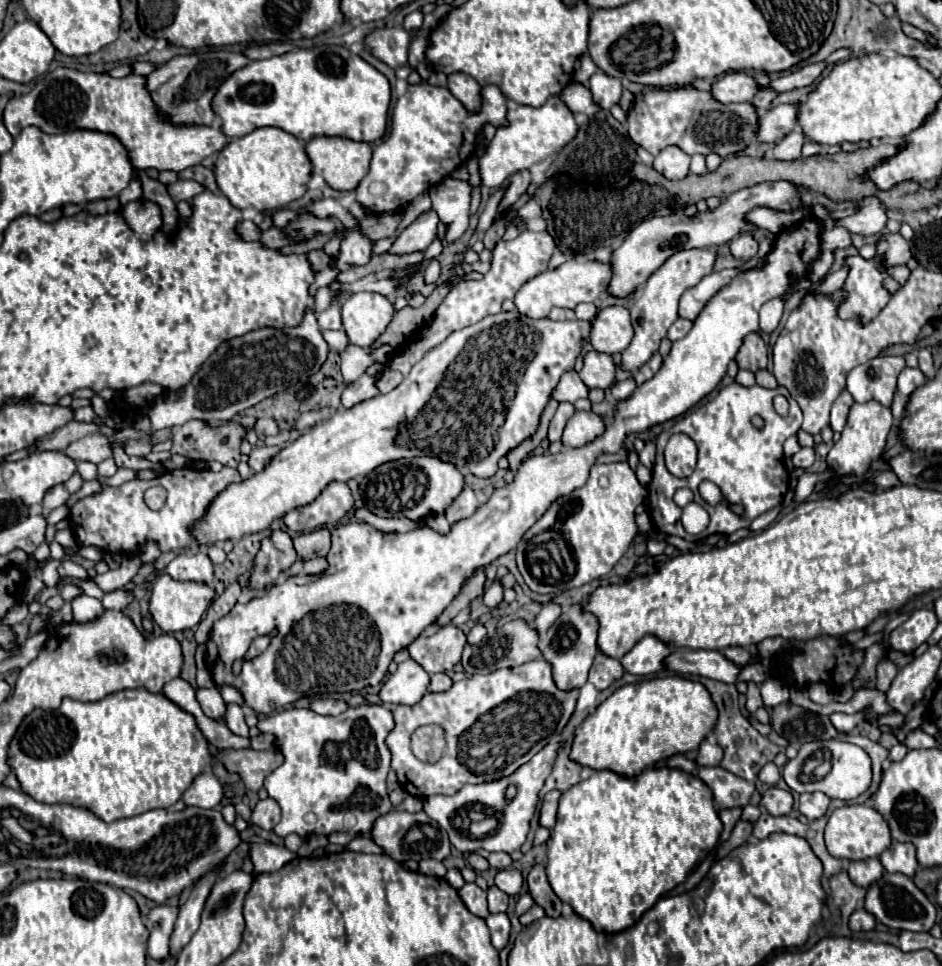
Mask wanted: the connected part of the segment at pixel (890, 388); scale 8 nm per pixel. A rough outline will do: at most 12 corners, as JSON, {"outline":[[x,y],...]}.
{"outline":[[876,356],[850,370],[856,402],[890,406],[902,356]]}

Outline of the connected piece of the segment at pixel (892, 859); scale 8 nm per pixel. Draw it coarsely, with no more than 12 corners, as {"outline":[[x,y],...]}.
{"outline":[[892,842],[880,856],[888,872],[914,876],[916,848]]}

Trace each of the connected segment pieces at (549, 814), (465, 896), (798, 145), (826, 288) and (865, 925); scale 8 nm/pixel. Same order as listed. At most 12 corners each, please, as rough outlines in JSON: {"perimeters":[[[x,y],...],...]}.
{"perimeters":[[[560,792],[544,796],[540,808],[540,826],[554,828]],[[464,884],[458,890],[466,908],[480,918],[486,908],[486,892],[476,884]],[[796,126],[772,154],[776,160],[802,158],[806,136]],[[848,268],[828,272],[822,294],[832,294],[844,284]],[[866,910],[850,916],[850,930],[874,930],[876,918]]]}

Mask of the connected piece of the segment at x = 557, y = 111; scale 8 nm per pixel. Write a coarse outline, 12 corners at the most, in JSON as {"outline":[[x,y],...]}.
{"outline":[[552,96],[514,106],[480,156],[482,184],[546,160],[578,132],[574,112]]}

